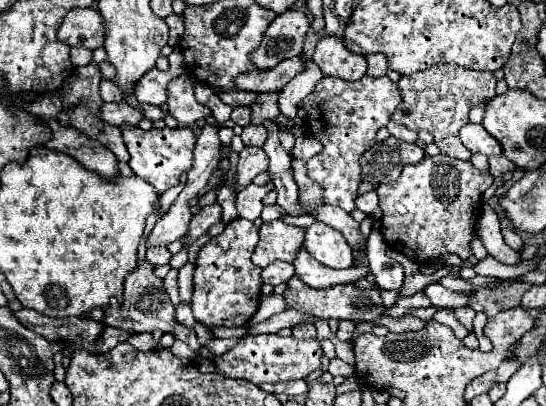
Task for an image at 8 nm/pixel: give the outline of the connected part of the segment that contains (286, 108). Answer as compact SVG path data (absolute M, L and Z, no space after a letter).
M302 53L300 59L304 61L304 71L300 71L300 75L296 75L296 77L280 91L280 99L278 99L280 111L282 111L286 117L290 117L290 119L296 117L296 113L298 113L298 109L296 109L298 103L300 103L306 95L310 95L312 89L314 89L314 85L322 79L320 69L310 61L310 57L306 57L306 53Z

